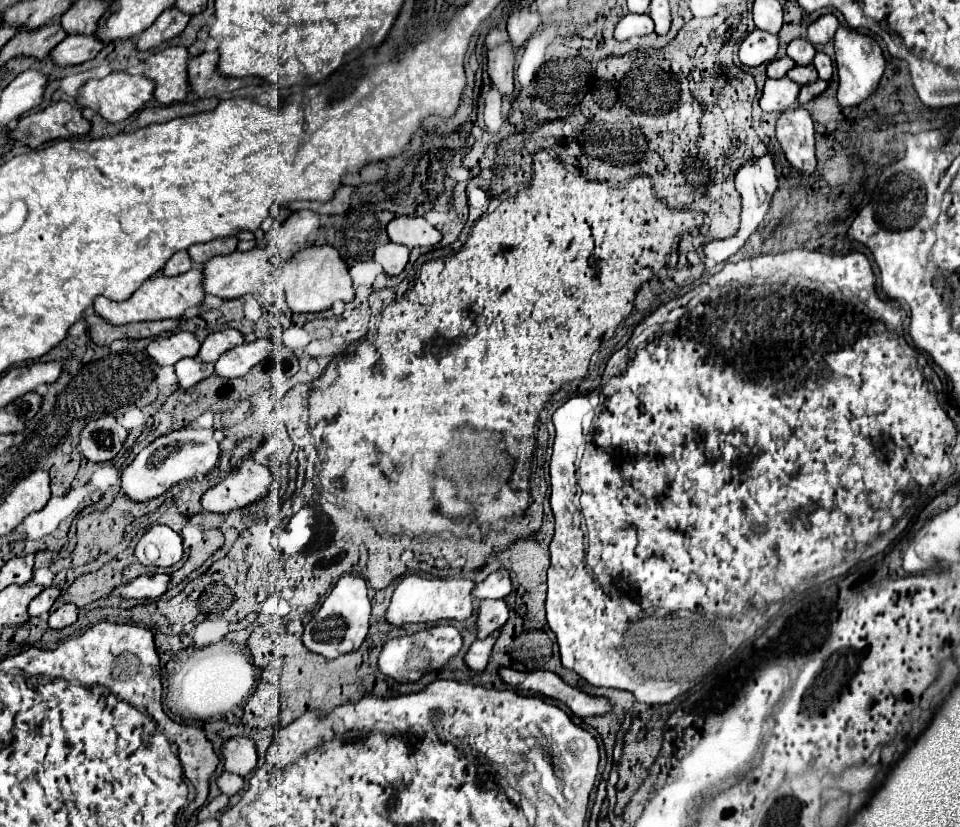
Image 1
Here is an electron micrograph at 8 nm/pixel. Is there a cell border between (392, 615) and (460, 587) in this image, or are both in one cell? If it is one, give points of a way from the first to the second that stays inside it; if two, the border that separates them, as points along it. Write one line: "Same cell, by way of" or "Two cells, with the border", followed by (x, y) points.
Same cell, by way of (426, 598)

